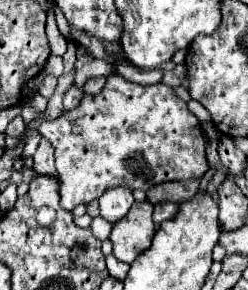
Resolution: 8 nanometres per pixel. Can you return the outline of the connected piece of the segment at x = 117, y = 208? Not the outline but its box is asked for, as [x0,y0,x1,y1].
[100,188,134,224]

